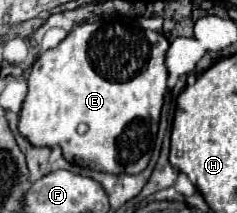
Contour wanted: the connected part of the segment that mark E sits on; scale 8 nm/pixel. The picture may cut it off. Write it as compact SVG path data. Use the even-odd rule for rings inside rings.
M118 16L74 26L56 48L42 52L34 62L28 74L28 96L20 112L20 134L26 136L32 146L60 146L62 152L66 152L64 158L74 164L78 162L78 166L110 174L142 172L152 156L166 92L166 50L168 40L164 34L144 30L136 22ZM80 122L88 124L88 132L82 136L76 132Z

